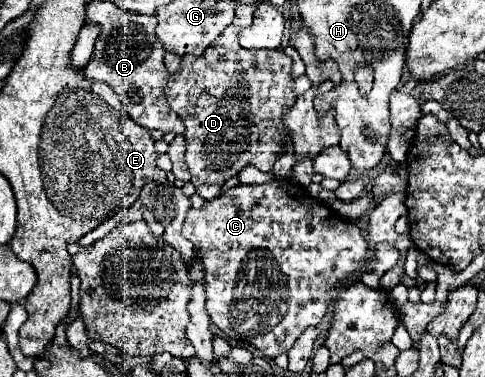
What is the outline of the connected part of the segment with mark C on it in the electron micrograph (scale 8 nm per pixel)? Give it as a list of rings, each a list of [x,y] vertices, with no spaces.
[[[274,177],[272,181],[264,183],[264,185],[238,185],[228,189],[226,193],[222,193],[220,197],[216,197],[214,201],[208,201],[206,207],[200,209],[190,209],[182,227],[182,233],[188,241],[192,241],[196,245],[196,255],[202,257],[202,265],[204,265],[204,273],[206,273],[206,295],[208,295],[208,313],[214,321],[214,325],[230,339],[230,341],[244,341],[250,343],[252,347],[256,347],[264,357],[274,359],[280,353],[286,353],[294,341],[300,337],[300,333],[304,333],[308,327],[316,327],[322,317],[326,315],[332,299],[336,297],[336,293],[348,285],[352,281],[352,275],[360,273],[366,265],[368,265],[368,255],[370,249],[364,241],[364,237],[360,235],[360,229],[344,219],[344,217],[336,217],[336,213],[332,209],[324,209],[316,199],[312,199],[304,189],[300,189],[296,183],[292,183],[290,179],[280,179]]]

